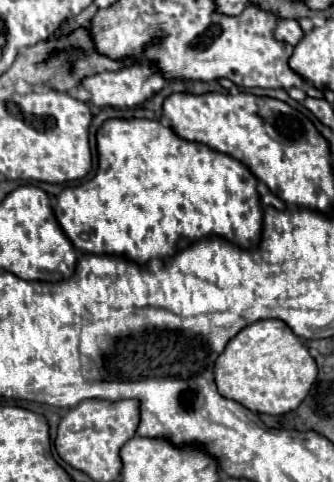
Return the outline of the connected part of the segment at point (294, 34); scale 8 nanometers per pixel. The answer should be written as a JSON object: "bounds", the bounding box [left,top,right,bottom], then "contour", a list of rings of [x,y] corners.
{"bounds":[275,19,303,45],"contour":[[[281,19],[275,29],[275,39],[285,41],[289,45],[297,45],[303,37],[303,29],[295,19]]]}

